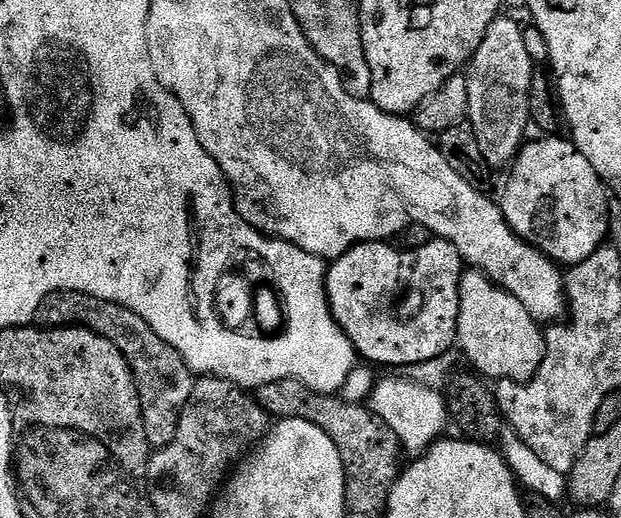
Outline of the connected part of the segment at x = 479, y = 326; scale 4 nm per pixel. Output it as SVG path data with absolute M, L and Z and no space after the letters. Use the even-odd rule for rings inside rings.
M467 270L459 287L458 347L463 347L472 369L491 382L526 382L537 374L547 353L547 337L540 321L534 320L521 302L484 272Z

